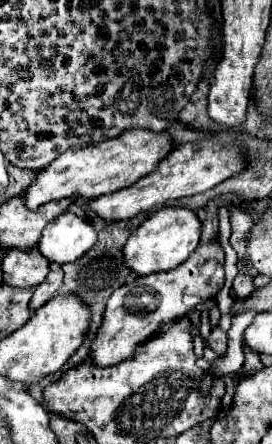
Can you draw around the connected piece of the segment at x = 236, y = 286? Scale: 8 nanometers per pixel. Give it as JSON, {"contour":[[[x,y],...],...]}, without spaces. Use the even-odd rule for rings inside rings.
{"contour":[[[239,272],[233,280],[233,294],[235,294],[235,302],[245,302],[251,292],[255,290],[253,286],[253,276],[249,276],[247,272]]]}

